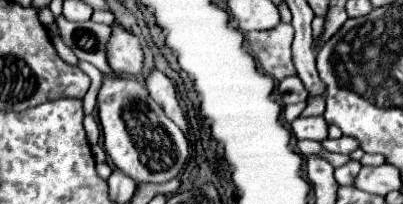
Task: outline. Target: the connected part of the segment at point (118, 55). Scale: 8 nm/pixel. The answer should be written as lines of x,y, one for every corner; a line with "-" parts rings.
112,25
112,39
108,43
108,63
116,75
138,77
144,67
144,51
136,35

